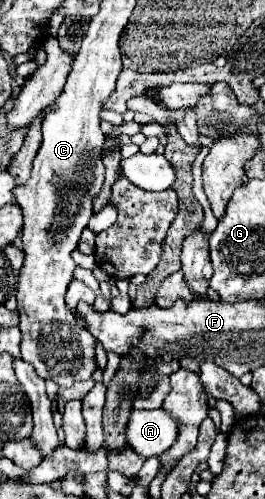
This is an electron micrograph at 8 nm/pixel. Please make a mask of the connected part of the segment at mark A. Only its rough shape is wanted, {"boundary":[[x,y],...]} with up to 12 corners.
{"boundary":[[162,408],[132,410],[126,442],[142,458],[174,444],[178,422]]}

